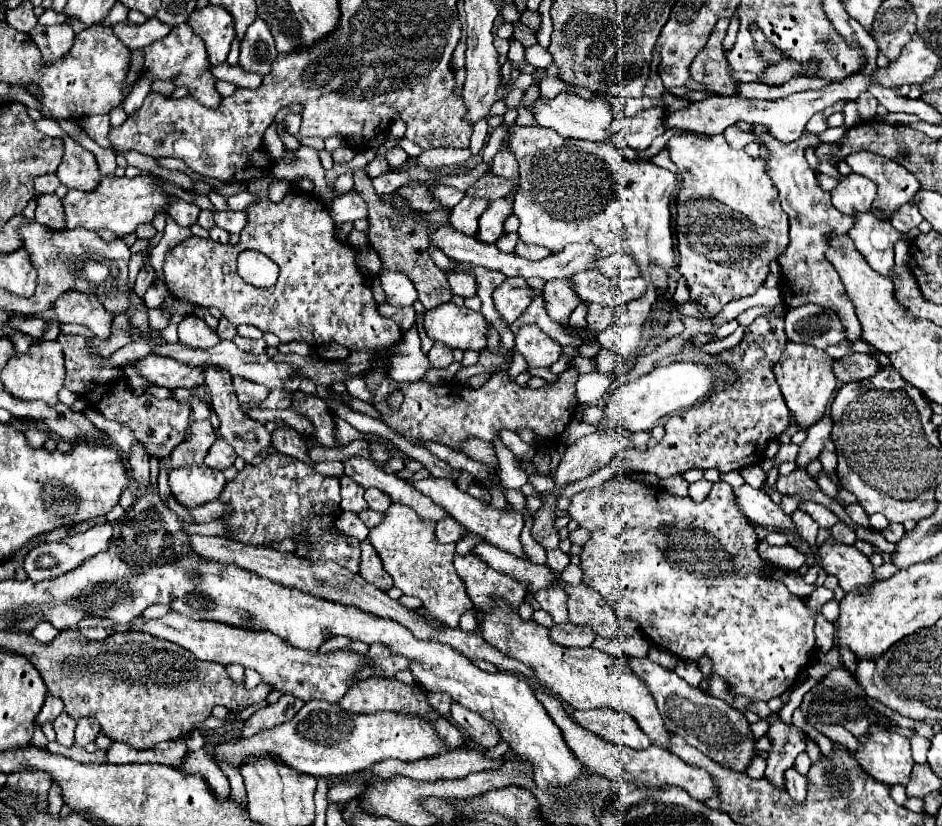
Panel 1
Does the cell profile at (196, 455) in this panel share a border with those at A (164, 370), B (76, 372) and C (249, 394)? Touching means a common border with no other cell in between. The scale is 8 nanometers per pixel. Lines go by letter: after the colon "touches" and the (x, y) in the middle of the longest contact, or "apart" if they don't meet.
A: apart
B: touches (180, 443)
C: apart

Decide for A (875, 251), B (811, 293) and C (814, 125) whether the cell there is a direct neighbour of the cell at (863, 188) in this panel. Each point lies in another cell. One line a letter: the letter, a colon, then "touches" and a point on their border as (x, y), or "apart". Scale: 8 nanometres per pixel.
A: touches (861, 212)
B: touches (837, 208)
C: apart

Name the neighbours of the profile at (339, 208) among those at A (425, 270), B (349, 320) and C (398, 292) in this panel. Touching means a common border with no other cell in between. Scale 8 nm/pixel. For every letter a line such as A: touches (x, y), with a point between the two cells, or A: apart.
A: touches (365, 201)
B: touches (331, 216)
C: apart

